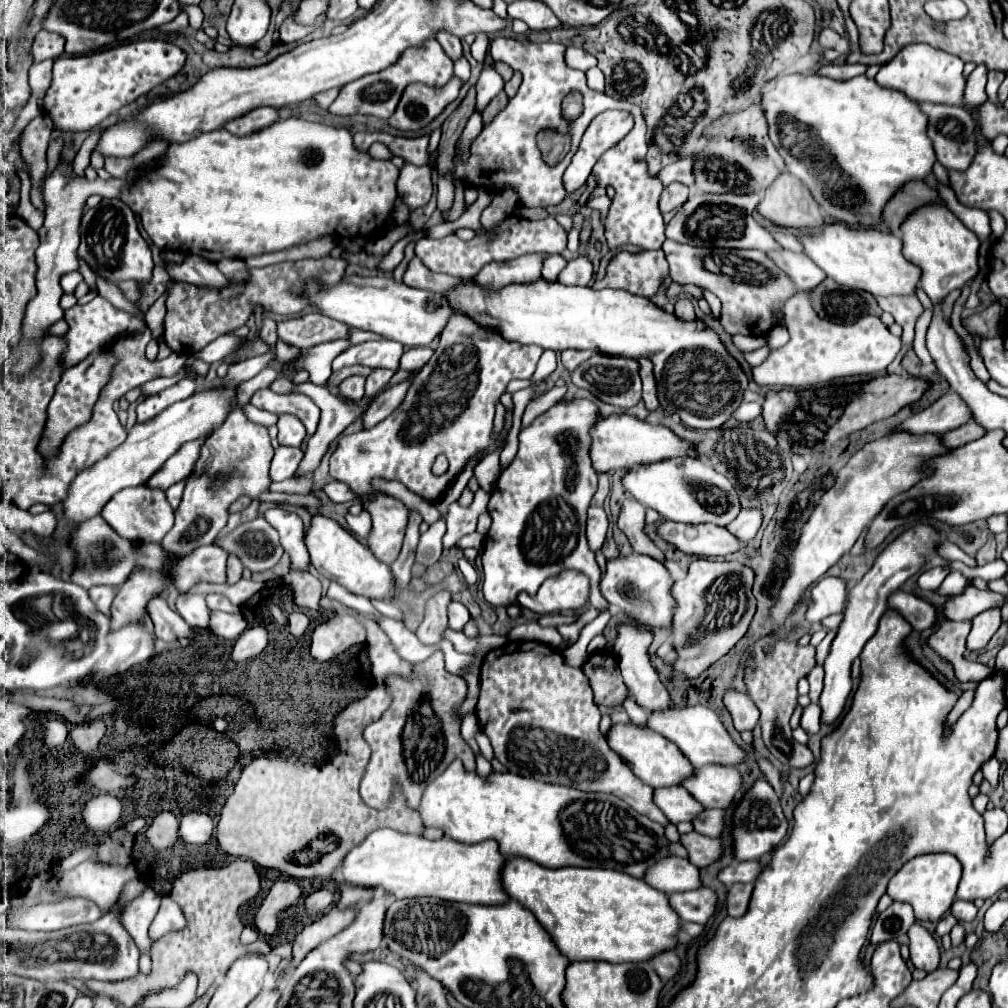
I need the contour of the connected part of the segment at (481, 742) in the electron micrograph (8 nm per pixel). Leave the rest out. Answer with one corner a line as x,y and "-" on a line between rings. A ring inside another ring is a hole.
479,731
476,735
476,741
480,748
480,753
489,761
494,758
494,752
489,738
483,731

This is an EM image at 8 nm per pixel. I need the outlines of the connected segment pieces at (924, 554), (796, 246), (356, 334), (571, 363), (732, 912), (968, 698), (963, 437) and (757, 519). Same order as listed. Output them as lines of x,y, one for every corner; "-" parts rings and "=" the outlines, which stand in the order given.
915,526
907,532
903,532
895,542
891,542
875,560
873,568
863,576
863,580
859,584
855,584
851,588
851,596
847,600
847,608
845,608
845,618
839,626
839,632
831,644
829,656
825,660
825,686
823,692
819,696
819,706
821,706
821,722
823,724
833,724
843,708
845,702
851,694
853,682
851,682
851,664
853,660
861,654
863,646
867,644
867,640
875,634
879,618
883,616
883,612
887,610
887,596
893,590
899,590
903,586
905,580
909,580
927,560
929,556
935,552
937,540
933,540
933,528
929,526
=
771,226
769,228
771,236
777,238
777,242
783,246
783,248
789,248
793,252
803,252
801,244
795,240
795,230
793,228
777,228
777,226
=
351,330
351,344
361,344
367,340
381,340
381,336
377,336
375,332
365,332
365,330
=
563,350
563,352
561,352
563,366
565,366
569,372
573,372
581,362
589,360
591,356
593,356
591,350
585,350
585,352
579,352
579,350
=
735,884
729,888
729,894
727,894
729,916
743,916
747,912
751,892
753,892
753,884
=
965,690
965,692
959,696
957,704
955,704
953,710
949,712
949,718
947,718
949,724
953,724
953,722
955,722
955,720
957,720
957,718
959,718
959,716
961,716
969,706
971,706
971,702
973,702
973,694
975,694
973,690
=
971,420
971,422
967,422
967,424
963,424
963,426
955,428
955,430
949,430
947,434
943,434
943,446
957,448
957,446
963,446
963,444
967,444
971,440
981,438
983,434
985,434
985,430
=
743,508
737,514
737,518
727,524
727,530
733,536
737,536
737,540
749,542
757,534
759,526
761,526
761,510
757,510
757,508

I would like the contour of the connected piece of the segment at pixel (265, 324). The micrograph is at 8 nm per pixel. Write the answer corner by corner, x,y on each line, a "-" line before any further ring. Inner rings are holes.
261,316
261,330
259,330
259,334
261,334
261,338
267,344
275,346
275,342
277,342
277,324
275,324
275,320
271,320
267,316

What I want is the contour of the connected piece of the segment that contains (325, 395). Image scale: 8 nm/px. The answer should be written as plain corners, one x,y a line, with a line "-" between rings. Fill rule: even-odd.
275,378
273,382
271,382
271,386
269,386
273,392
277,392
277,394
285,394
285,392
301,392
301,394
307,394
309,398
313,398
313,402
321,408
321,420
319,420
319,428
317,428
317,432
311,436
311,440
309,440
309,444
307,444
307,450
305,450
305,458
301,460
301,466
299,466
299,470
297,470
297,476
303,476
303,474
307,474
307,472
313,472
313,470
317,470
317,466
319,466
319,462
321,462
321,458
323,458
323,454
327,452
327,448
329,448
329,444
349,426
349,424
353,424
365,410
367,410
367,406
375,400
375,396
363,396
361,400
349,400
349,402
343,402
341,398
335,398
327,388
323,388
323,386
313,386
311,382
305,382
305,384
301,384
301,386
291,386
291,382
289,380
285,380
285,378

